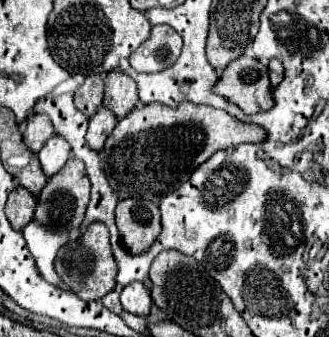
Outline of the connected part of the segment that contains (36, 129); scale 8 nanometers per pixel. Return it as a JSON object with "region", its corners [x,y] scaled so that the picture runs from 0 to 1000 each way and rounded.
{"region":[[[94,341],[82,353],[82,389],[70,395],[70,418],[100,454],[119,454],[119,442],[143,424],[149,407],[161,407],[161,395],[167,389],[143,341]]]}

